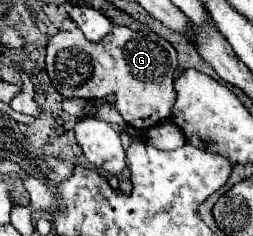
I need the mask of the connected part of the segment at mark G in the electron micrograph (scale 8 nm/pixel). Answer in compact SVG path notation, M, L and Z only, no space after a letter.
M115 25L103 41L89 43L79 29L59 31L47 39L45 63L53 87L63 97L101 99L115 95L119 113L125 123L135 129L149 129L171 115L175 103L173 77L177 71L177 53L169 41L155 33Z

